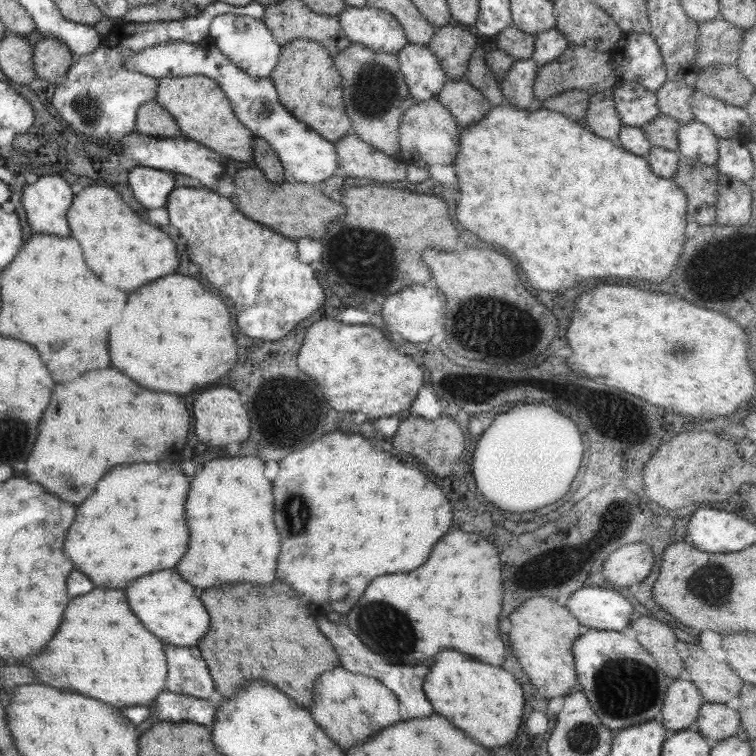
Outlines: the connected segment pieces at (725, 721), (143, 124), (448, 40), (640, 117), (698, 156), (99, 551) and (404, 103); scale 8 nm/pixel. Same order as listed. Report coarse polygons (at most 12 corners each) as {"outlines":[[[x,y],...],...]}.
{"outlines":[[[702,702],[695,721],[710,747],[733,736],[736,711]],[[154,100],[137,108],[136,132],[181,137],[173,117]],[[452,22],[436,27],[427,48],[448,80],[463,81],[480,41]],[[634,82],[612,91],[623,125],[640,127],[660,112],[655,94]],[[695,120],[679,124],[677,153],[716,165],[717,138]],[[115,466],[63,546],[95,586],[174,568],[189,542],[175,466]],[[350,43],[333,57],[351,133],[398,156],[415,101],[397,54]]]}

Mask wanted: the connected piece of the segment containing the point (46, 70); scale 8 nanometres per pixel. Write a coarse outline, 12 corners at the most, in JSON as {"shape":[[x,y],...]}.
{"shape":[[55,37],[32,46],[37,78],[57,85],[71,64],[71,51]]}

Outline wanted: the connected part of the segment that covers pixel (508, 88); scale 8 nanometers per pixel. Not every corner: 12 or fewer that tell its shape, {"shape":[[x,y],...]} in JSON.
{"shape":[[515,60],[500,81],[505,103],[527,109],[538,66]]}

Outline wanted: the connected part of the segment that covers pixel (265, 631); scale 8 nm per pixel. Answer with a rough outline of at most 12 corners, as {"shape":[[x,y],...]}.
{"shape":[[283,582],[203,590],[222,698],[257,678],[309,708],[340,666]]}

